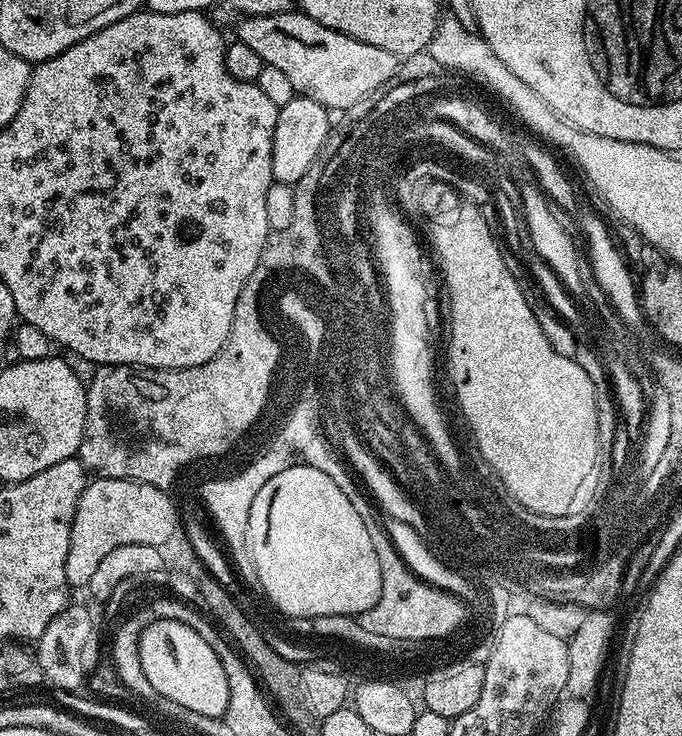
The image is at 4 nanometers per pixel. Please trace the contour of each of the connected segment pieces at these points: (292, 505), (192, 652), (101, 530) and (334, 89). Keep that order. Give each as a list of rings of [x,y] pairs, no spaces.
[[[299,462],[288,470],[275,474],[268,488],[265,488],[258,498],[258,506],[250,518],[250,534],[248,535],[249,550],[252,552],[254,566],[260,579],[259,587],[264,588],[266,595],[272,599],[272,604],[280,612],[285,612],[288,618],[314,617],[320,615],[348,615],[359,618],[367,610],[368,604],[376,600],[376,592],[380,592],[380,572],[376,572],[376,559],[370,558],[368,535],[362,534],[360,519],[353,509],[353,497],[347,491],[339,488],[338,482],[330,478],[329,473],[315,469],[311,464]]]
[[[156,620],[145,627],[140,636],[140,654],[143,673],[157,694],[172,699],[177,704],[198,714],[211,718],[220,718],[227,713],[230,702],[230,686],[226,686],[226,670],[222,670],[222,662],[218,662],[218,654],[214,654],[210,644],[200,634],[182,621]]]
[[[93,479],[86,487],[76,507],[70,530],[70,550],[66,554],[66,578],[73,589],[83,589],[94,578],[94,570],[110,554],[110,550],[118,550],[118,546],[141,544],[160,548],[172,534],[178,531],[178,512],[172,505],[169,493],[162,488],[149,484],[140,484],[137,480],[105,480]]]
[[[293,10],[269,16],[245,16],[234,28],[235,39],[246,42],[265,64],[282,70],[295,95],[305,96],[324,108],[352,108],[364,102],[373,89],[381,91],[382,84],[396,72],[398,58],[378,46],[370,46],[314,22],[305,12]]]

